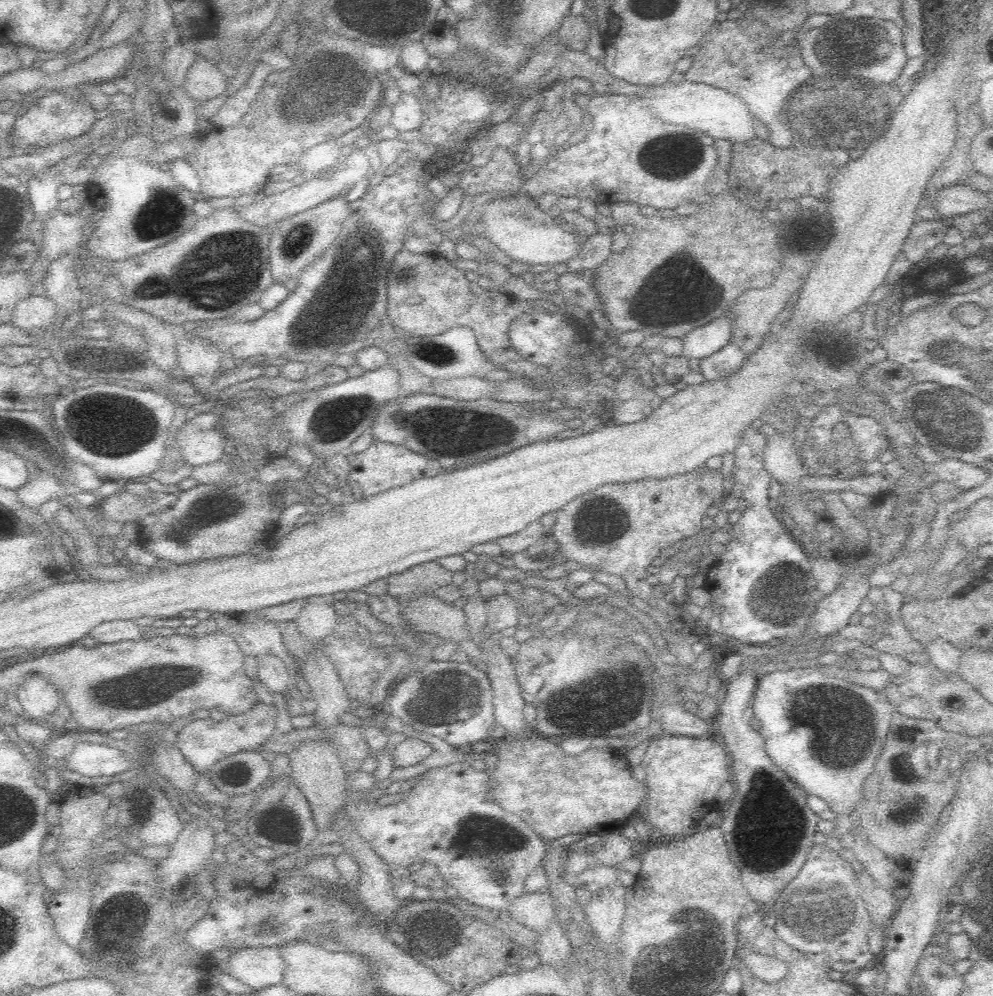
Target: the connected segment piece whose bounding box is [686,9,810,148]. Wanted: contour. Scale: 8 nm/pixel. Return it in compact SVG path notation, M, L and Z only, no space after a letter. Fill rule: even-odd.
M745 9L738 19L730 20L723 16L699 40L700 50L694 51L698 54L692 58L692 68L686 72L686 80L722 88L750 106L754 116L770 116L764 122L770 128L770 142L778 148L786 148L792 144L792 132L776 122L776 114L792 90L810 76L810 68L804 64L799 47L792 41L780 41L780 35L780 31L752 17L752 12L746 14Z

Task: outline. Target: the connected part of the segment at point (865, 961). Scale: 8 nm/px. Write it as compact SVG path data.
M814 844L804 866L780 892L771 912L778 918L774 920L775 930L784 942L800 952L824 953L832 964L829 968L851 975L870 964L873 956L869 947L872 922L862 906L854 876L856 872L838 852L824 844Z

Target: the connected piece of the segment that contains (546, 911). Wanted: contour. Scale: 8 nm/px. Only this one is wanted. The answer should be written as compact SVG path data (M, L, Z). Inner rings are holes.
M548 892L522 893L510 901L510 916L528 928L540 930L559 913L554 907L552 895Z

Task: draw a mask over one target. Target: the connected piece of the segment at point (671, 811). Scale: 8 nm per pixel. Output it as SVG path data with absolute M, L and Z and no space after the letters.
M672 734L654 736L648 742L645 754L642 756L641 767L646 771L644 783L647 785L645 797L645 808L640 811L640 817L651 830L660 831L663 836L676 836L691 829L694 824L699 826L700 820L712 812L714 808L721 808L722 805L716 796L720 784L728 780L728 762L726 762L726 750L724 744L716 742L718 738L708 739L696 738L691 735L676 736Z

